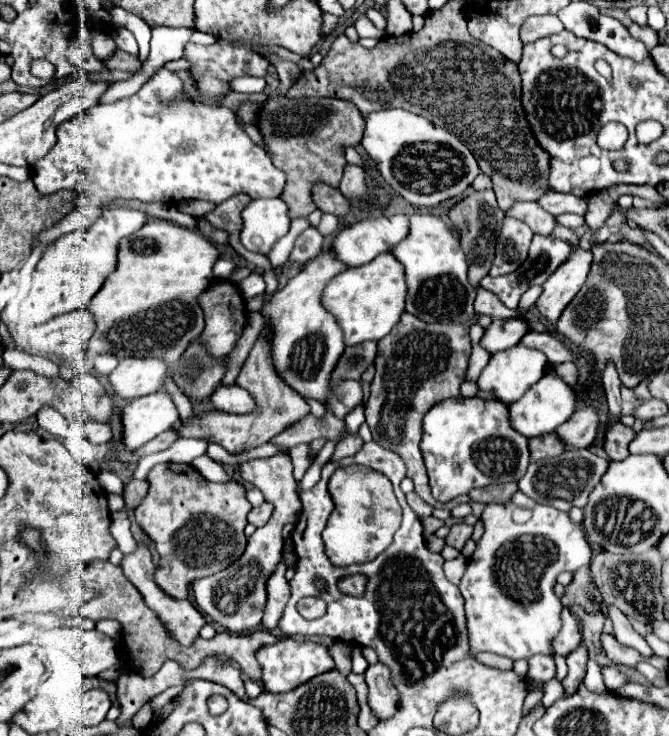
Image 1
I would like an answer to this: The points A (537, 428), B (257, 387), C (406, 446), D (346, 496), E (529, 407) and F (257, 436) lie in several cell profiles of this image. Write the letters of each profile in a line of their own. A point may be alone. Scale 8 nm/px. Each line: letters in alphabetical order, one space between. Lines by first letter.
A E
B F
C
D

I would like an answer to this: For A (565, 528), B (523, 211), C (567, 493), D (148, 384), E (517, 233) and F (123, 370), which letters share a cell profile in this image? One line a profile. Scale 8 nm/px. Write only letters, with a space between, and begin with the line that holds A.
A
B
C
D F
E

